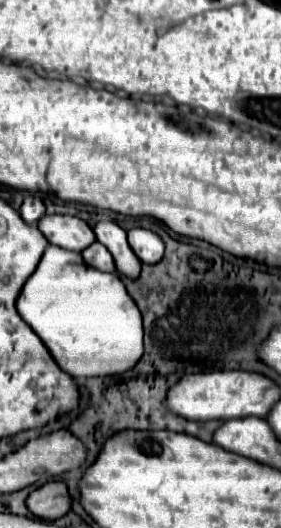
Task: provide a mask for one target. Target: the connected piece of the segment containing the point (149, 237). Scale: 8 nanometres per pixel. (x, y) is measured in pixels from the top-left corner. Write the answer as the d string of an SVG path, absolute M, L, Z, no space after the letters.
M142 227L130 229L128 243L142 263L158 263L164 255L164 241L150 229Z

